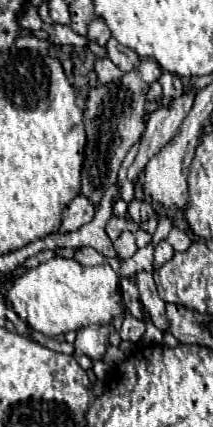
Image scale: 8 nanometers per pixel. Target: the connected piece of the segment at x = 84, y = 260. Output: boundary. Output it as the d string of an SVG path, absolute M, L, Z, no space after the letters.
M83 246L83 248L75 248L75 256L73 256L81 266L97 266L97 264L108 263L116 272L120 270L120 262L118 258L105 258L101 256L95 248Z

